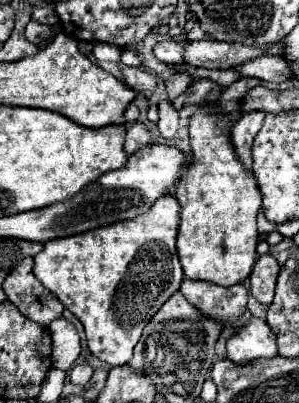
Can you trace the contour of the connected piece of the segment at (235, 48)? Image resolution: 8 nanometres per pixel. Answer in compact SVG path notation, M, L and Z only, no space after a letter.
M190 41L184 47L184 63L194 67L206 67L206 69L230 69L236 63L244 63L244 59L254 59L256 55L282 55L282 43L276 43L276 47L270 47L266 51L258 47L246 47L240 43L222 43L222 41Z

